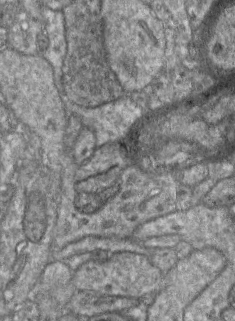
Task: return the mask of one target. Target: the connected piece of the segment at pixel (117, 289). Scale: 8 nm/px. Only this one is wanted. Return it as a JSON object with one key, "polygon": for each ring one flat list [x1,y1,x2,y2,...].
{"polygon":[[117,252,105,261,94,259,79,267,72,277,77,291,94,291,101,295,141,299,146,294,155,294,163,285,164,273,153,265,148,256,133,252]]}

